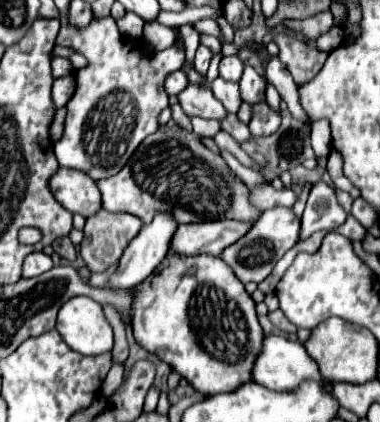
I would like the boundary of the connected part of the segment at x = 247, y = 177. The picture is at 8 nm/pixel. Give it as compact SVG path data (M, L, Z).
M222 152L222 158L228 162L228 166L230 166L230 170L250 188L250 190L254 190L256 186L264 186L264 184L268 184L268 180L260 174L260 172L256 172L256 170L252 170L252 168L246 168L246 166L242 166L232 154L228 154L228 152Z

